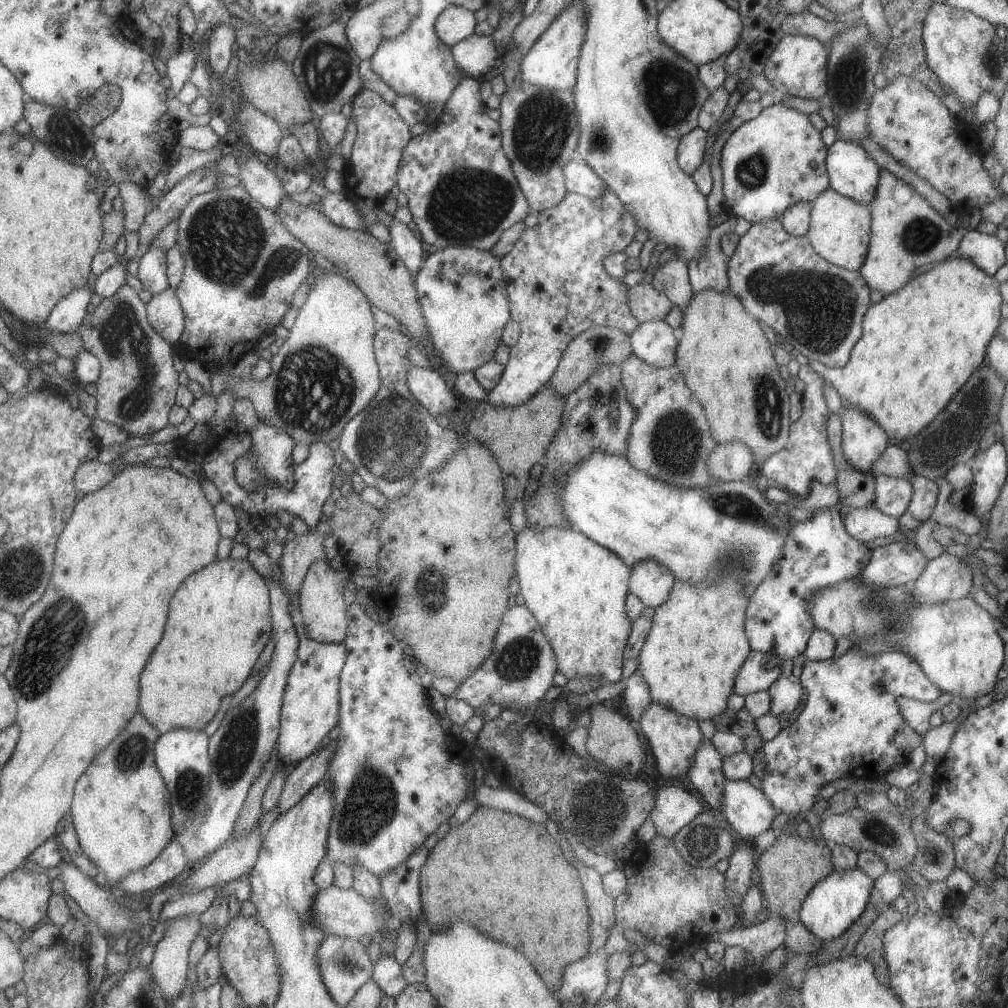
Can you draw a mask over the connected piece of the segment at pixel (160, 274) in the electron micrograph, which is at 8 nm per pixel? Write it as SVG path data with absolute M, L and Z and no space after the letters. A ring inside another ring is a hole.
M149 248L138 257L139 273L137 278L145 290L153 295L170 288L167 275L167 256L165 250Z

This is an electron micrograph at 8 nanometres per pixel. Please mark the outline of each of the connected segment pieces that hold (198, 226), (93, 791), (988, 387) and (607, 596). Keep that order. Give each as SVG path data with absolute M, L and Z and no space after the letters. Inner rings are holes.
M242 184L193 196L180 214L178 236L185 269L175 293L186 322L177 347L184 359L198 359L210 373L224 373L245 354L254 352L265 335L272 334L281 324L295 292L314 267L313 253L290 234L273 210L256 202Z
M136 713L127 727L98 752L73 790L70 813L84 854L106 875L114 890L129 872L148 866L174 838L171 796L156 766L155 746L160 736Z
M979 366L952 397L946 408L909 440L911 448L907 453L913 472L934 481L935 478L945 477L956 464L972 462L980 446L982 434L999 420L1006 385L1005 378L991 366Z
M526 526L515 541L515 574L519 579L520 592L552 645L557 669L568 679L600 678L601 686L620 682L623 678L624 651L633 623L625 607L630 593L631 568L617 554L572 528L548 527L536 531Z

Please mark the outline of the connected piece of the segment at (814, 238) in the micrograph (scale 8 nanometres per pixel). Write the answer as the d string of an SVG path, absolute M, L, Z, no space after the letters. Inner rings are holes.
M828 187L811 203L811 223L807 237L816 253L836 266L859 271L871 241L871 214L868 205L856 202Z

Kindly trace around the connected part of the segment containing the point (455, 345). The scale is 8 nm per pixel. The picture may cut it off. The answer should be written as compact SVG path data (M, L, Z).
M471 246L438 249L414 276L415 287L433 348L453 372L474 372L494 359L505 324L511 319L501 258Z

